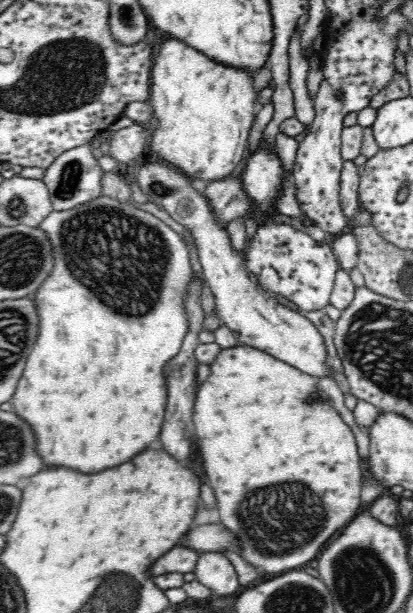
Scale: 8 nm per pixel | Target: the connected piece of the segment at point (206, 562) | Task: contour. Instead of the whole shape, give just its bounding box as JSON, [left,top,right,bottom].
[195,553,240,596]

